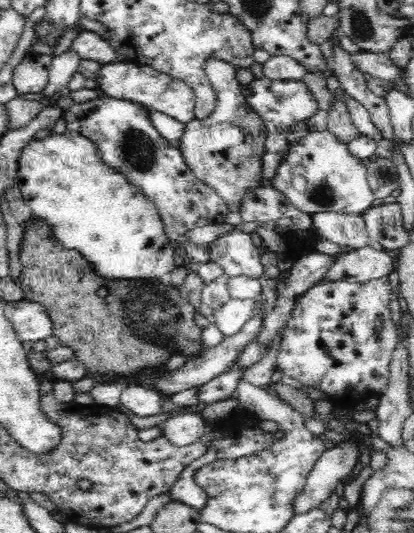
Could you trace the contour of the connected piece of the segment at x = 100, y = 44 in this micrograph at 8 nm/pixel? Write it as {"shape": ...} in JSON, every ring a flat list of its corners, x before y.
{"shape":[[83,30,72,40,70,51,82,60,96,60,102,64,125,63,127,60,116,53,107,39,98,34]]}

